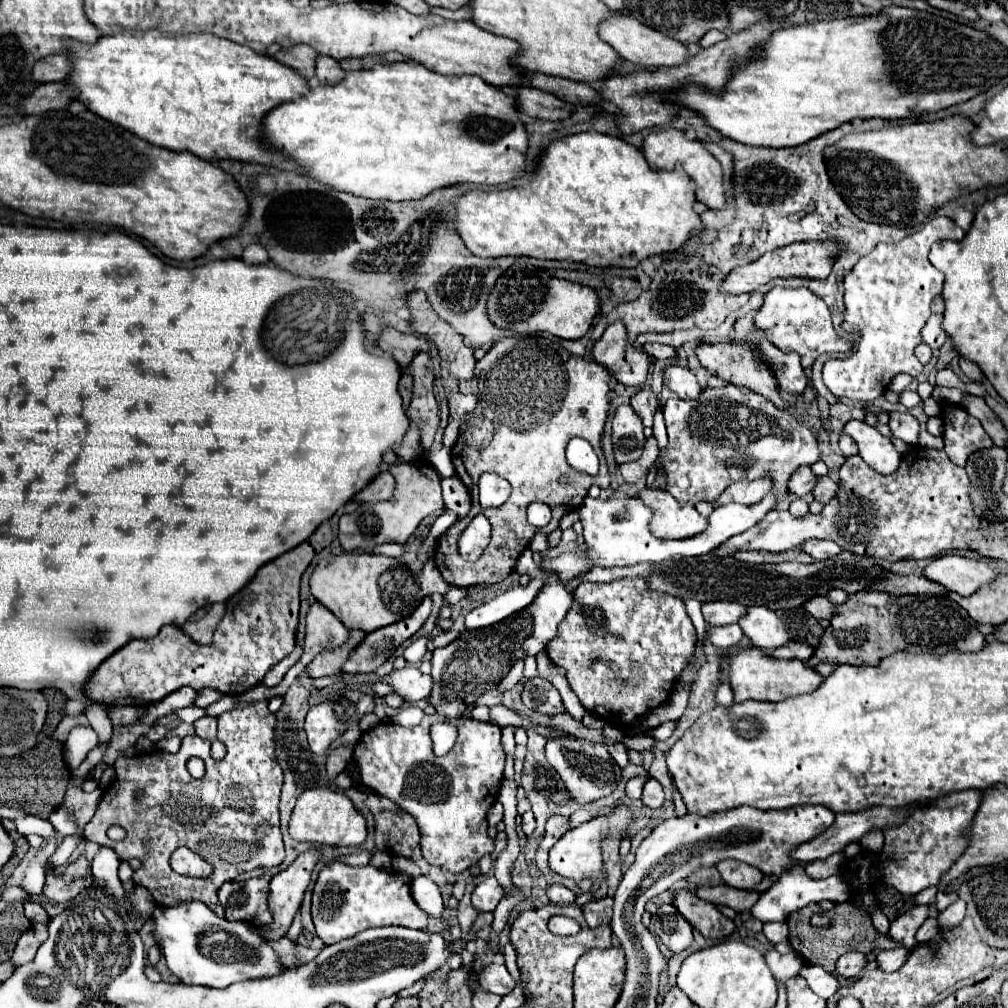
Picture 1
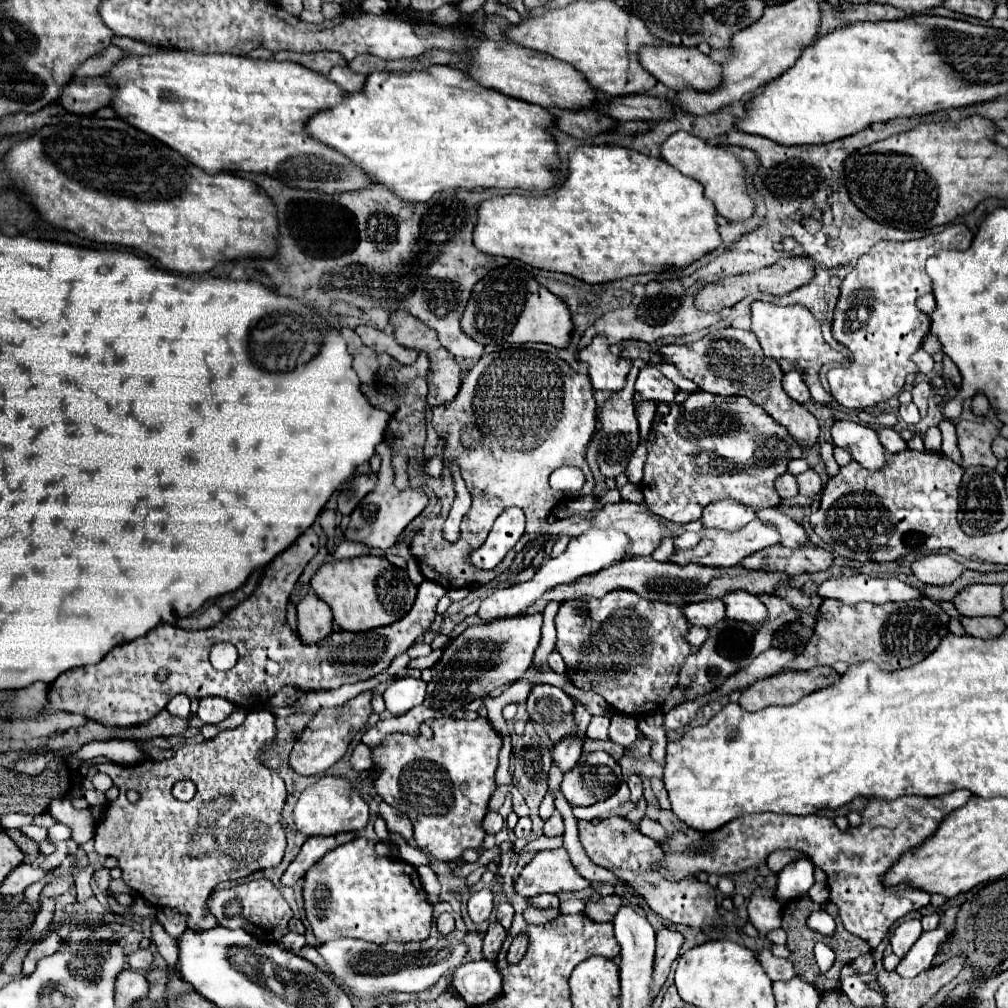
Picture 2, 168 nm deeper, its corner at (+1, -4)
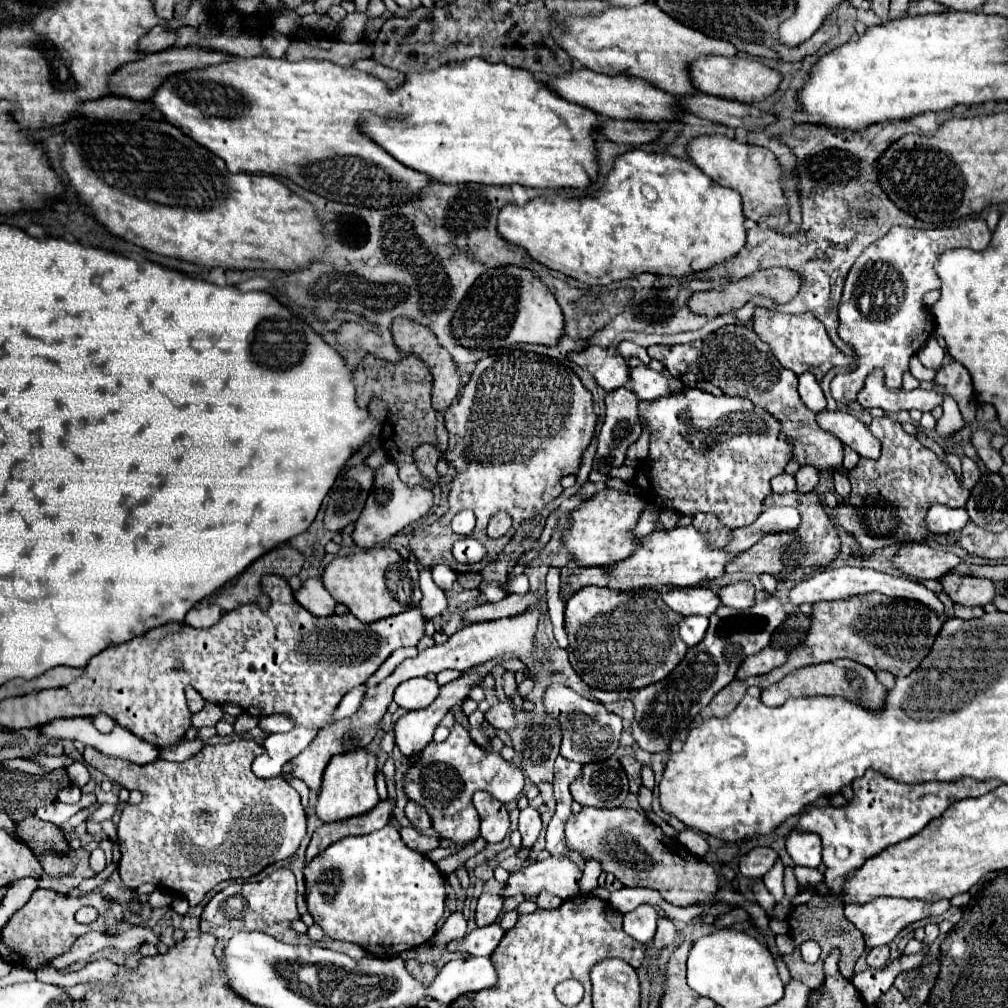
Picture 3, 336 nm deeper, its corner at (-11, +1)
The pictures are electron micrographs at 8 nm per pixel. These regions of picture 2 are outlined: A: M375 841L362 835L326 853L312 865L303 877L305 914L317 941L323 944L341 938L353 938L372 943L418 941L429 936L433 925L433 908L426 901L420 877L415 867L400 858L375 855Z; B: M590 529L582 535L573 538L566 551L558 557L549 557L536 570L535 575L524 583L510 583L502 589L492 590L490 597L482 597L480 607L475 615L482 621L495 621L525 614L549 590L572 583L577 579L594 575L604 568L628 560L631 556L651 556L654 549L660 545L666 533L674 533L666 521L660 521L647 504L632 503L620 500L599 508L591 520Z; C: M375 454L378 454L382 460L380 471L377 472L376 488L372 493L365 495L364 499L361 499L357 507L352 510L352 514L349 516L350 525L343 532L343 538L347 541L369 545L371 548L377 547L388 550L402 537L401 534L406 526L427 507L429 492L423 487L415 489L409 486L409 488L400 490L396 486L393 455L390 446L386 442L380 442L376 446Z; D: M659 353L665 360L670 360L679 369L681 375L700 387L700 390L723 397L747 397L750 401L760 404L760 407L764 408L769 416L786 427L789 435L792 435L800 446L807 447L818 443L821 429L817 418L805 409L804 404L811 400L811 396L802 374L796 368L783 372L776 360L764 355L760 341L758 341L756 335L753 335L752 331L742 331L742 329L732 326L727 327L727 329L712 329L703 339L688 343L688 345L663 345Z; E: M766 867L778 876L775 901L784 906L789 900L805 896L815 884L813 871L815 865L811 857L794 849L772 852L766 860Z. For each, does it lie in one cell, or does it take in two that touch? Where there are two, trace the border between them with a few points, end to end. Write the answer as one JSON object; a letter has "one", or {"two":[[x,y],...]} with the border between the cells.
{"A":"one","B":{"two":[[591,526],[604,529],[610,525],[621,530],[630,539],[627,547],[629,557]]},"C":"one","D":{"two":[[783,372],[782,389],[794,400],[803,404]]},"E":{"two":[[810,860],[808,858],[798,858],[784,866],[776,874]]}}

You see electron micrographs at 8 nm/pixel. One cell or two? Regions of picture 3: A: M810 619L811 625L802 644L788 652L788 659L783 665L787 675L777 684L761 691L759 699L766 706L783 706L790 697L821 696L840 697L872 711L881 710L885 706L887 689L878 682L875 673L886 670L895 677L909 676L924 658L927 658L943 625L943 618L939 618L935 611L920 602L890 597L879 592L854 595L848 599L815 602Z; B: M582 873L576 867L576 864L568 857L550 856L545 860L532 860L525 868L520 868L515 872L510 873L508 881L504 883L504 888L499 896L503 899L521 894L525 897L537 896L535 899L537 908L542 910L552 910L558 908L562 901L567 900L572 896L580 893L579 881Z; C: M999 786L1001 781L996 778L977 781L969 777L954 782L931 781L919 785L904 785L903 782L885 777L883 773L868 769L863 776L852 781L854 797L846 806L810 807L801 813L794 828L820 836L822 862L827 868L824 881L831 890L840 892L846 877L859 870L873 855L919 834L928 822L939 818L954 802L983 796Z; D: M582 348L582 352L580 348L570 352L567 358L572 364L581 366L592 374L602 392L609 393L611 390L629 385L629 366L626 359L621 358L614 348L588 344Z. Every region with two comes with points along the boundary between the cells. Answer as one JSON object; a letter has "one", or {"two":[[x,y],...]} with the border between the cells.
{"A":{"two":[[787,673],[804,665],[821,663],[836,658],[853,659],[867,666],[874,673]]},"B":{"two":[[536,895],[545,890],[563,900]]},"C":"one","D":"one"}

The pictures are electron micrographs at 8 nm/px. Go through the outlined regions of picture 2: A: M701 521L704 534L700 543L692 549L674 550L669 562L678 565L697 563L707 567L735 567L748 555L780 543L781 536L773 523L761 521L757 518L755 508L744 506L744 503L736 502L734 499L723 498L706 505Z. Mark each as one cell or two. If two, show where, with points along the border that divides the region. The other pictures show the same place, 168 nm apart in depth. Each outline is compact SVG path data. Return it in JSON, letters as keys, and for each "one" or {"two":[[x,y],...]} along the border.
{"A":{"two":[[756,518],[735,531],[714,527],[704,529]]}}

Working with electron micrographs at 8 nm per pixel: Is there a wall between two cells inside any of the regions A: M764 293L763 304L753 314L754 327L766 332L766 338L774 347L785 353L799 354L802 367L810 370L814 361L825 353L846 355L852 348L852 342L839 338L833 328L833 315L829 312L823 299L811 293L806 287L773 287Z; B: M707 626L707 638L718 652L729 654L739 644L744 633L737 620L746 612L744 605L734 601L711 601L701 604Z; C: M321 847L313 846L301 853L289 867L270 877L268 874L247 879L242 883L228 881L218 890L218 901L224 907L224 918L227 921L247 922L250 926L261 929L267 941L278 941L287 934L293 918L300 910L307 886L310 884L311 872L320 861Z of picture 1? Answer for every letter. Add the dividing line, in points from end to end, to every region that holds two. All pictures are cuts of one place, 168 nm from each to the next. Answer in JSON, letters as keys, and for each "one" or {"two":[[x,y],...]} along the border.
{"A":"one","B":{"two":[[736,623],[722,624],[708,626]]},"C":{"two":[[271,877],[268,898],[272,921],[260,928]]}}

